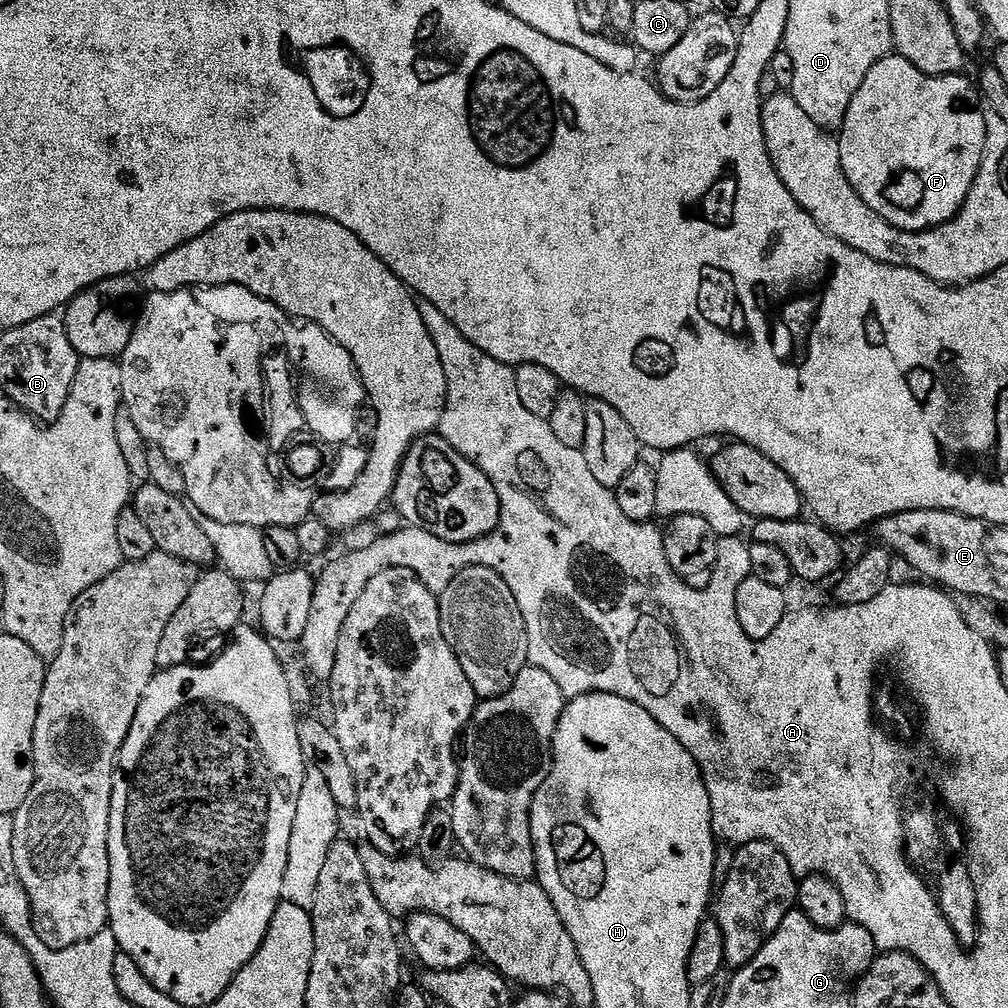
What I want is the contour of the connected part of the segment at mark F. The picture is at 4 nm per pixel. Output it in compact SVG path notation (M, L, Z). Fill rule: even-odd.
M889 54L876 63L870 70L870 74L866 74L862 86L858 86L858 94L854 94L854 98L850 102L850 110L844 119L844 126L838 132L842 169L844 169L851 186L861 196L866 206L876 211L886 222L902 231L926 231L929 228L939 228L941 224L947 224L948 221L954 219L960 212L961 206L966 202L972 184L976 180L976 175L980 172L986 151L986 138L988 137L986 118L984 117L985 109L982 107L979 87L973 81L971 84L966 77L967 75L964 74L928 76L922 70L914 67L905 56Z

